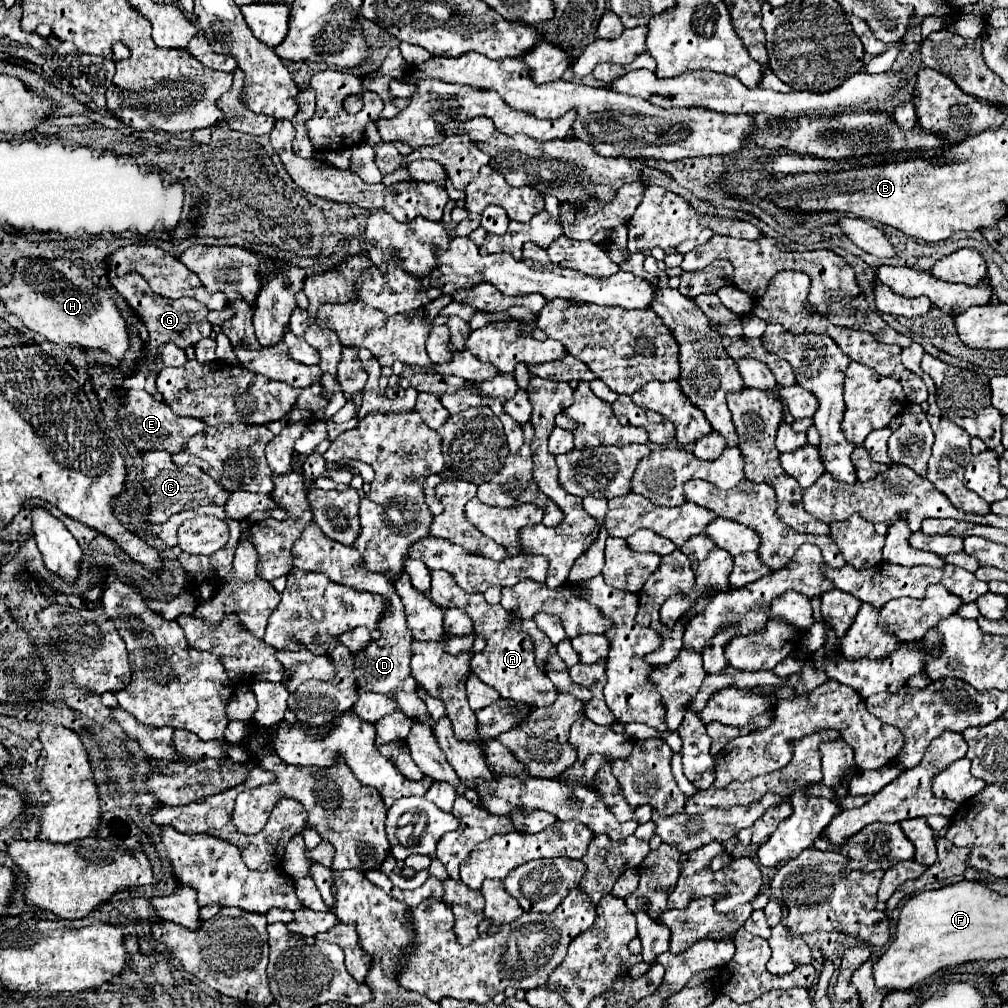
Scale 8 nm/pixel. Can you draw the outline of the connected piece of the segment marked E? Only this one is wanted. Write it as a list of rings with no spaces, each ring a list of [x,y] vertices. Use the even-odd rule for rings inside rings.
[[[124,390],[124,392],[126,392],[126,404],[118,404],[116,410],[124,436],[128,436],[128,440],[134,442],[138,450],[166,450],[174,454],[182,450],[186,440],[190,440],[194,434],[206,428],[206,424],[202,424],[200,420],[174,416],[172,408],[166,402],[158,402],[158,398],[148,394],[146,390]]]

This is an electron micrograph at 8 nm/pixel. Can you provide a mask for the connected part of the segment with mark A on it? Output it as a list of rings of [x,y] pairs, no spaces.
[[[432,572],[430,598],[444,610],[446,608],[464,610],[474,620],[474,634],[484,636],[488,640],[486,648],[472,658],[472,672],[482,682],[496,688],[502,698],[528,702],[528,704],[534,704],[536,708],[554,704],[558,692],[554,684],[550,682],[550,678],[536,666],[534,642],[530,640],[530,636],[526,636],[526,632],[522,632],[522,620],[518,620],[516,616],[510,616],[510,612],[506,612],[500,604],[498,606],[488,604],[482,594],[462,592],[462,588],[454,584],[454,578],[448,572]]]

